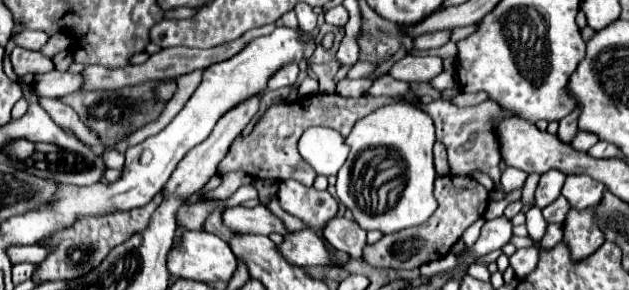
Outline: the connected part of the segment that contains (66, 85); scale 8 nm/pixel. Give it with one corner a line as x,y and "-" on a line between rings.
49,71
35,75
33,83
33,93
37,97
63,97
81,87
81,75
71,75
71,73
61,73
61,71

